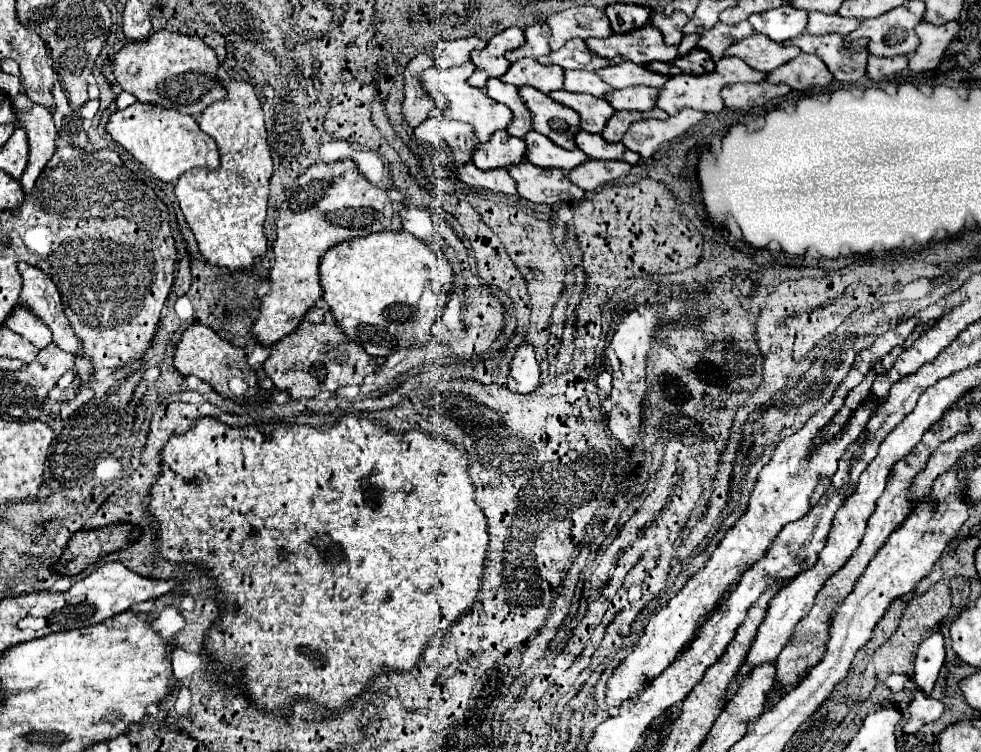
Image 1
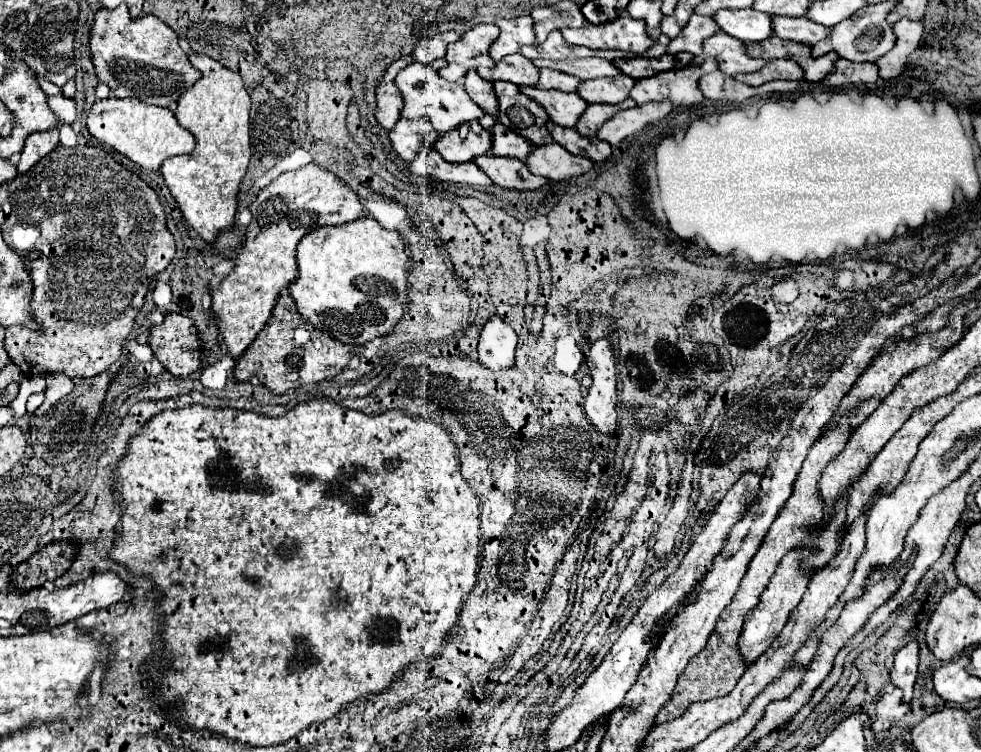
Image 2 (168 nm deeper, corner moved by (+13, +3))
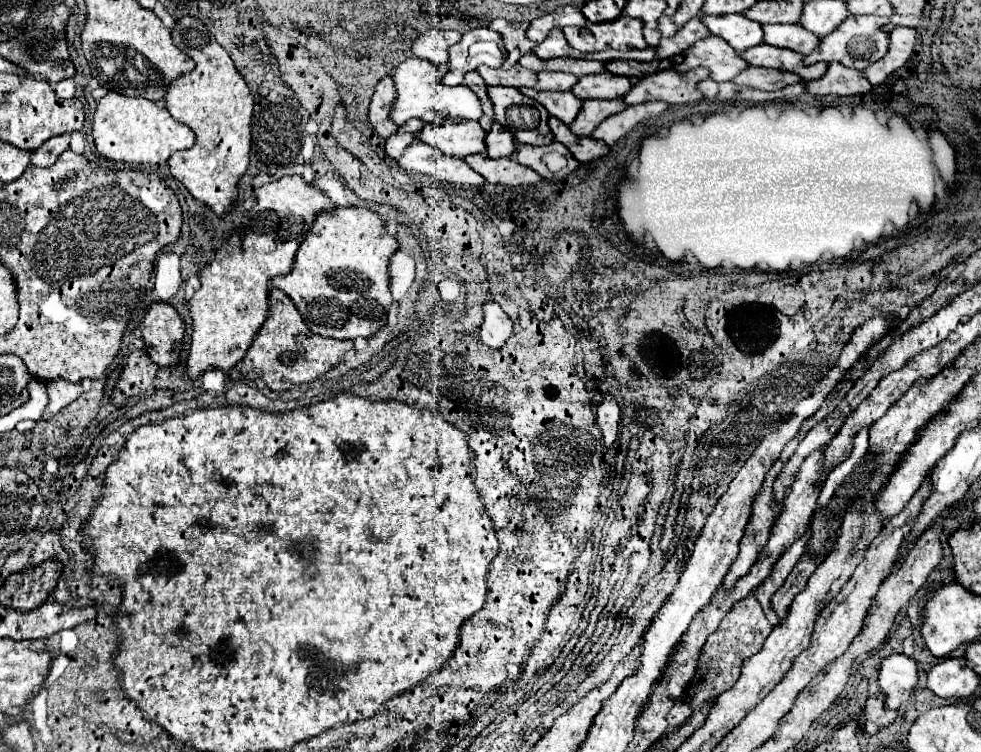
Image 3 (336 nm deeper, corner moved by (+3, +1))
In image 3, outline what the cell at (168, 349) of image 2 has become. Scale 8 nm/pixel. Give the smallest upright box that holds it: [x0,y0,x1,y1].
[140,303,184,367]

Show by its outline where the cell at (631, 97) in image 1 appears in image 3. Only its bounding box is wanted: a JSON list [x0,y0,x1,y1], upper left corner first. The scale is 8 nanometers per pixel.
[572,71,632,99]

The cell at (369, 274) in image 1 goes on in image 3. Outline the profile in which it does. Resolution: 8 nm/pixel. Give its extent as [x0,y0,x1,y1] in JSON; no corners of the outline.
[272,207,398,339]

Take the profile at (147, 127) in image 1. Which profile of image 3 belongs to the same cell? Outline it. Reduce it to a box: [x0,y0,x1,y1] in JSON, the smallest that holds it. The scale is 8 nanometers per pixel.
[92,93,194,165]

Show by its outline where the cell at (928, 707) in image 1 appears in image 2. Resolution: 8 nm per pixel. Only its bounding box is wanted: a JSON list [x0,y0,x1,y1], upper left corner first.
[872,689,910,733]

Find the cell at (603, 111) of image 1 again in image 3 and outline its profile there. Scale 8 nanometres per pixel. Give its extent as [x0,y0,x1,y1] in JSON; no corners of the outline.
[520,89,582,125]

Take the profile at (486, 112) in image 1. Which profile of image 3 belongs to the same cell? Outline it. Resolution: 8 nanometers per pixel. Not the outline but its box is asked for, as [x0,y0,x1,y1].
[390,57,482,127]

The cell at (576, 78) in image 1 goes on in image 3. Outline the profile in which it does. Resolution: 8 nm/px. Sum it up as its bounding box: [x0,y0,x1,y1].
[534,71,578,91]

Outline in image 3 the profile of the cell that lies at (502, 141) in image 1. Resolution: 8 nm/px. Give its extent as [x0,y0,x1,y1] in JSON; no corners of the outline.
[416,119,486,157]

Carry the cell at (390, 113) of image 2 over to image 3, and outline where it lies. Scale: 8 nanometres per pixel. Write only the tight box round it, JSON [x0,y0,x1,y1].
[368,77,398,137]

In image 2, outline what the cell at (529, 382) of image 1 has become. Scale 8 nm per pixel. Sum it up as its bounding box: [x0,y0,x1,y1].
[478,317,518,371]

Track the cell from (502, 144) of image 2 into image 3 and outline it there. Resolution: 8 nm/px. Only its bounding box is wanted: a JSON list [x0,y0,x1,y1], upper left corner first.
[486,121,516,159]

